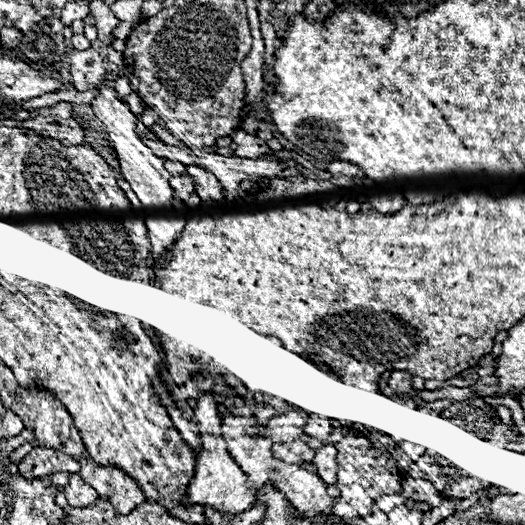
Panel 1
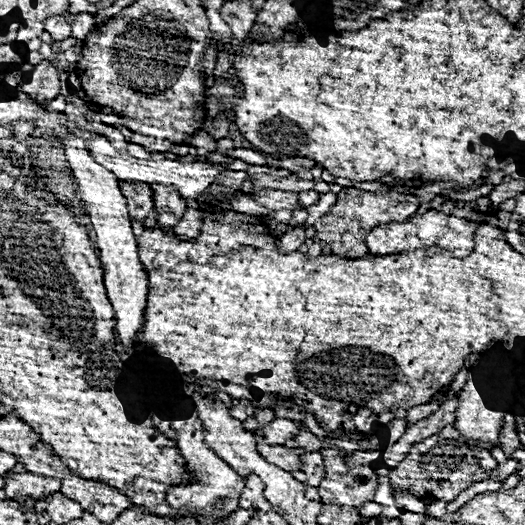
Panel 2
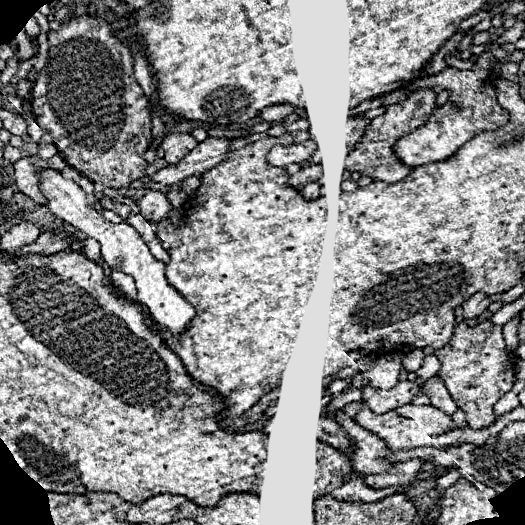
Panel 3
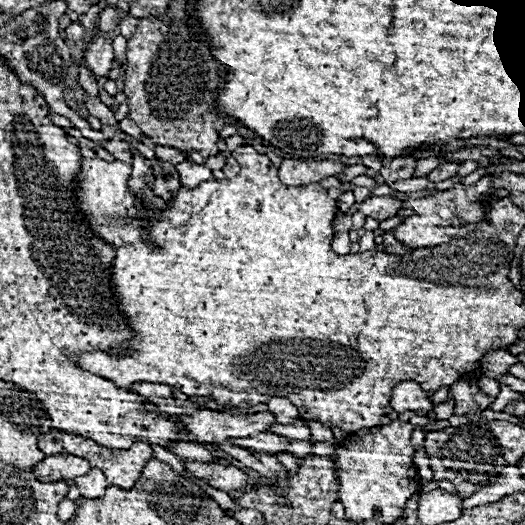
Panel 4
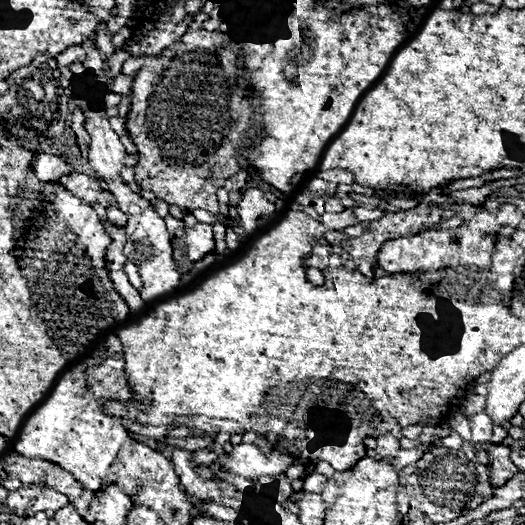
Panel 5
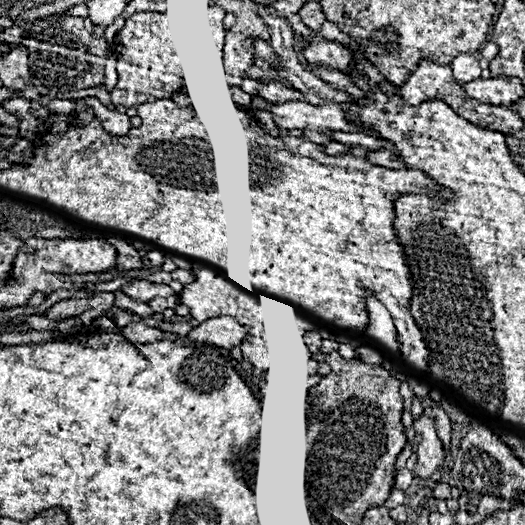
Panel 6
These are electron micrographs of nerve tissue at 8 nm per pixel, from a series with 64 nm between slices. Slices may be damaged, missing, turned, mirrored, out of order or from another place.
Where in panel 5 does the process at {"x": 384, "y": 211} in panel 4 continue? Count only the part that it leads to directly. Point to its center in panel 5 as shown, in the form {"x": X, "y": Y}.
{"x": 330, "y": 222}

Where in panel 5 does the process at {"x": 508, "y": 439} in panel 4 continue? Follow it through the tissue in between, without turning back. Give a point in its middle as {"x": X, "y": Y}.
{"x": 502, "y": 470}

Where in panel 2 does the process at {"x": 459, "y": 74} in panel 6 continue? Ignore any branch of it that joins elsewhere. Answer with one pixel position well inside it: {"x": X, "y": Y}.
{"x": 62, "y": 511}

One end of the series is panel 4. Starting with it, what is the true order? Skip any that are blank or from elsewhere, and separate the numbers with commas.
4, 6, 5, 3, 1, 2

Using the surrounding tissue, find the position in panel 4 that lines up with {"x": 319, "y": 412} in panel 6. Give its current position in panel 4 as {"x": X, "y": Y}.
{"x": 217, "y": 98}

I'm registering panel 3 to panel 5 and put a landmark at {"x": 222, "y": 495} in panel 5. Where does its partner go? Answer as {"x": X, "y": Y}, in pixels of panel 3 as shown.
{"x": 372, "y": 442}

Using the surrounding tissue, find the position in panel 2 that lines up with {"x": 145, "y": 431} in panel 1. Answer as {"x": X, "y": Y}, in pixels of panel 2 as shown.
{"x": 127, "y": 440}

